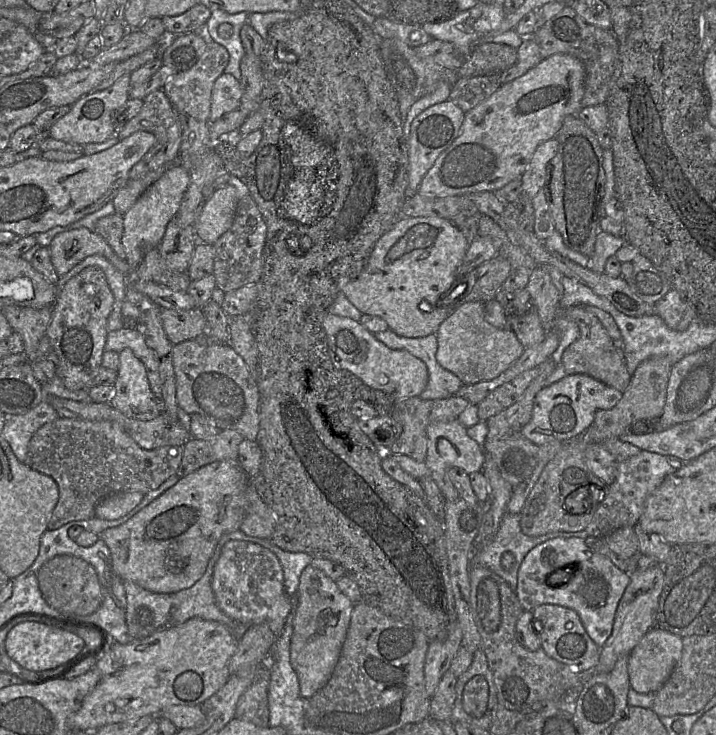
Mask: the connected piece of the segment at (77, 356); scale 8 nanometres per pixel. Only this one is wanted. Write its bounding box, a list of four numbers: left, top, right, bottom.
[46,266,115,389]

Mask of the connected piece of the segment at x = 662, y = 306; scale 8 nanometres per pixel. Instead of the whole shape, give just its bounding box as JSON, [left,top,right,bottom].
[655,290,698,332]

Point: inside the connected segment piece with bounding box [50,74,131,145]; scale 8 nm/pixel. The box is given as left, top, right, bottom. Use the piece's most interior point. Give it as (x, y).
(91, 119)

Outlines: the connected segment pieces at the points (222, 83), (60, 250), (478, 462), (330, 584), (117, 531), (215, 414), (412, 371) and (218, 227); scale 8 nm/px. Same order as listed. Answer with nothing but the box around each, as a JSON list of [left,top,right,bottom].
[[208,73,242,122],[49,227,133,277],[425,419,487,500],[290,564,354,698],[99,460,252,594],[171,335,260,441],[323,313,429,402],[194,184,238,245]]

